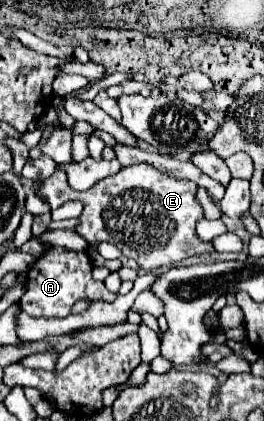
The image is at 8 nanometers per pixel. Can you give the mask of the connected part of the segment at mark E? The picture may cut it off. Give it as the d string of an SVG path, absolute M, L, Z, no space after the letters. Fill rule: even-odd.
M139 163L123 167L117 175L97 181L83 193L73 191L65 171L57 169L49 179L35 183L35 191L49 205L61 205L71 199L81 201L83 213L79 217L77 233L89 243L107 241L117 245L125 257L133 257L145 271L213 251L211 243L205 245L195 235L195 223L203 217L203 209L193 197L193 183L189 179L169 177L151 165Z

